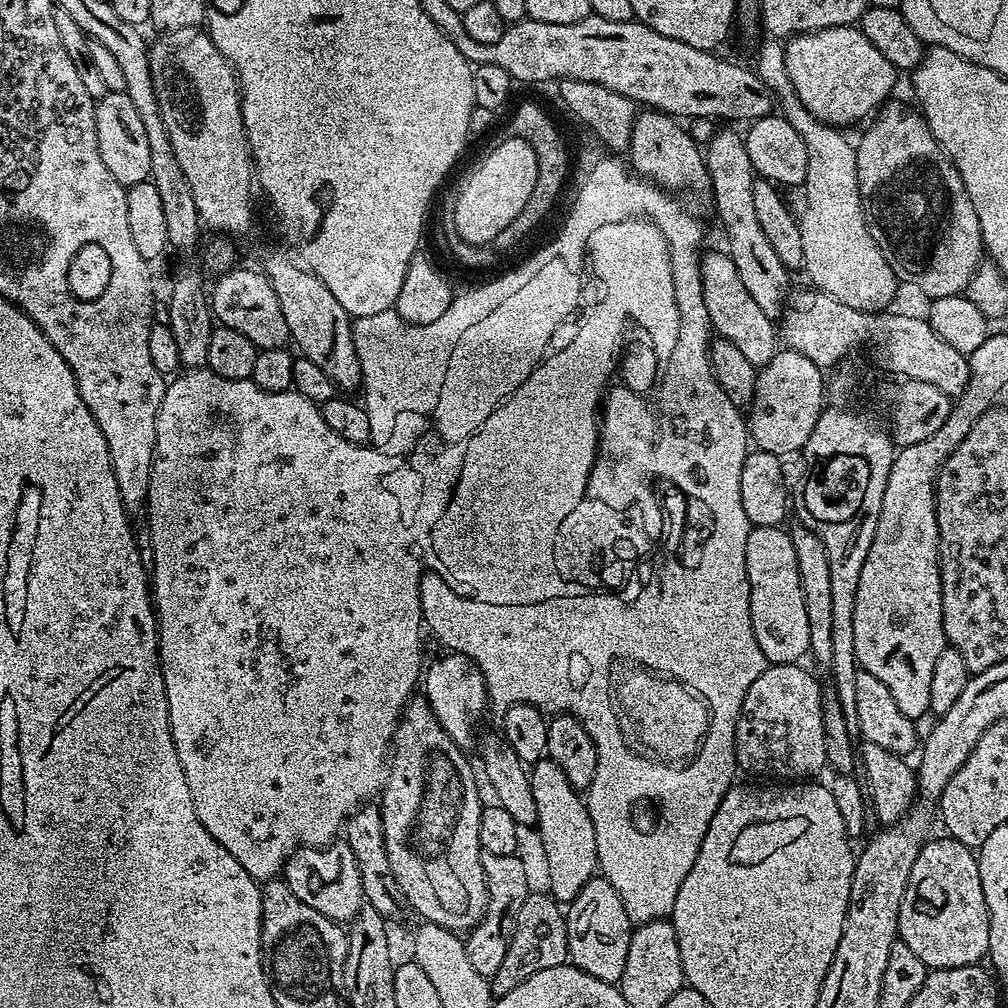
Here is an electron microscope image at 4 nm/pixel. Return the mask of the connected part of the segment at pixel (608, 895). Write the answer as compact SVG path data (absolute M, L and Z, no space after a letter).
M599 874L582 886L582 890L567 905L568 957L572 967L590 974L607 984L619 985L622 970L626 970L626 954L634 927L631 918L618 898L618 890Z

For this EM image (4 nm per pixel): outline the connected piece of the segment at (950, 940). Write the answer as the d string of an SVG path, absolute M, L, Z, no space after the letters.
M947 834L920 845L900 907L899 939L929 970L980 964L988 956L990 922L977 853Z

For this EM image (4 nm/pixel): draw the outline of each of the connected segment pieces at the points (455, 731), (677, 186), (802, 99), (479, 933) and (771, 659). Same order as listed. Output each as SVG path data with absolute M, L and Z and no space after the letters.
M448 652L443 655L438 657L432 665L430 665L431 663L427 665L426 671L422 676L422 696L434 710L434 714L438 718L442 730L446 730L446 734L450 734L450 738L458 747L468 750L471 749L471 744L472 747L474 744L474 736L472 740L472 727L475 726L476 719L483 714L484 707L487 709L490 704L488 691L486 690L486 682L478 670L478 666L470 658L466 658L457 652Z
M655 110L637 111L632 127L632 137L626 156L632 159L630 168L638 177L647 178L669 194L681 194L689 188L692 192L707 193L711 189L708 167L704 165L701 145L692 140L687 127L680 128L681 121L667 112Z
M847 24L823 28L817 32L802 32L791 37L784 44L784 61L786 74L790 74L790 82L794 86L801 109L814 114L814 118L818 118L823 124L833 126L856 124L864 119L867 121L893 95L892 87L898 76L897 68L884 57L882 50L878 50L878 46L874 46L874 42L870 42L870 38L866 38L859 27Z
M481 852L482 870L486 878L488 901L484 917L475 928L467 933L464 949L470 958L470 966L478 970L478 974L491 978L502 966L502 958L506 958L508 943L512 941L512 931L518 918L518 910L522 910L522 902L526 902L530 891L528 885L528 868L520 861L519 855L490 854Z
M762 526L761 528L753 527L746 538L746 574L750 582L750 622L754 630L754 638L758 638L758 646L762 646L762 654L768 664L794 664L801 658L802 652L802 597L800 594L800 579L798 578L798 558L794 558L794 546L792 545L791 535L787 531L783 532L783 527Z

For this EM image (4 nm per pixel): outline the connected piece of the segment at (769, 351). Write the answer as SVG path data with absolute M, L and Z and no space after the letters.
M705 251L700 257L700 273L702 274L702 298L706 306L708 323L715 335L723 340L734 342L738 350L751 364L763 366L774 358L778 351L778 328L773 317L762 314L758 302L746 290L742 278L738 278L738 266L734 266L732 257L727 251Z

